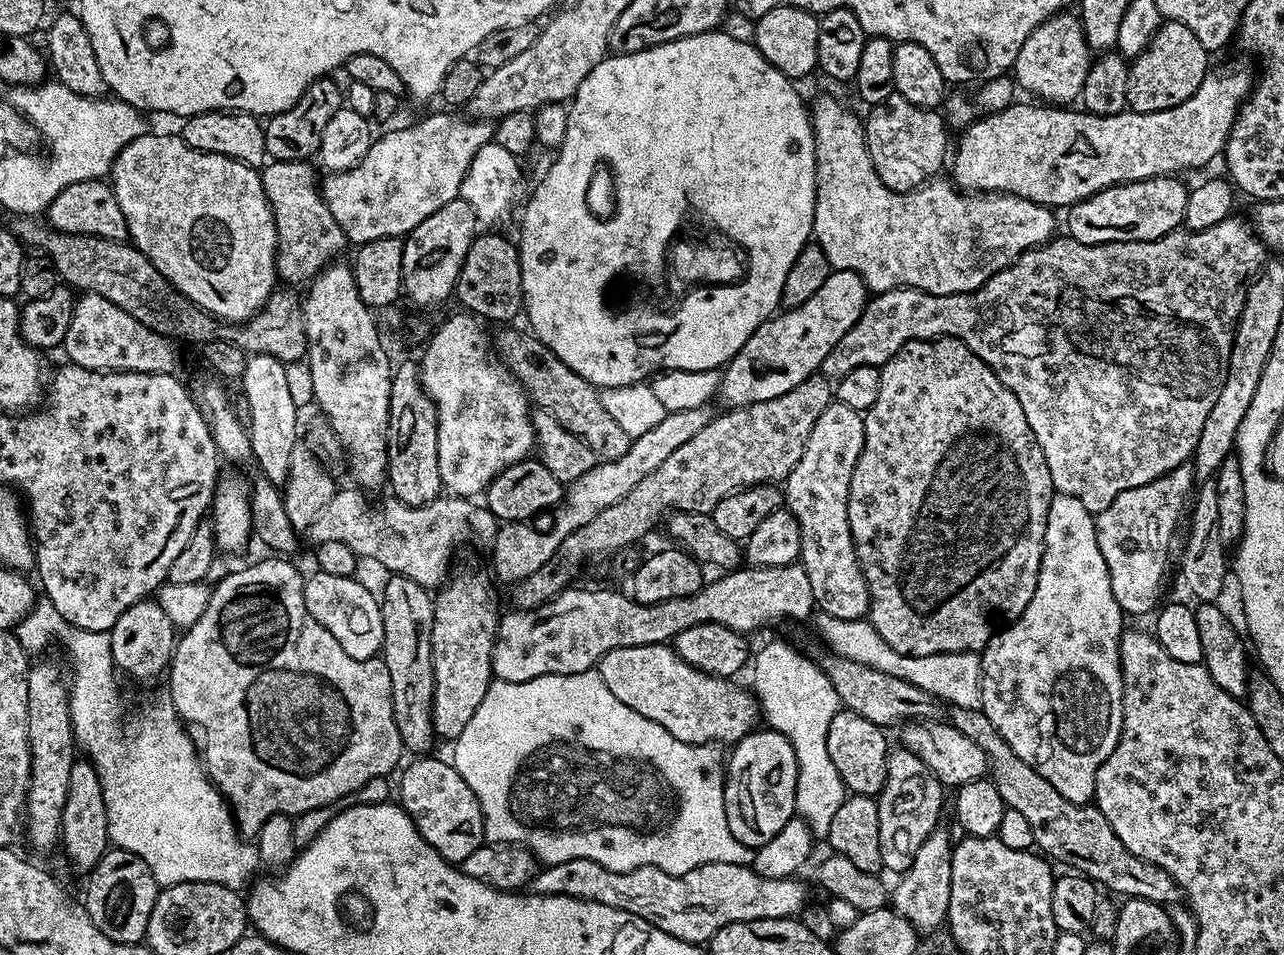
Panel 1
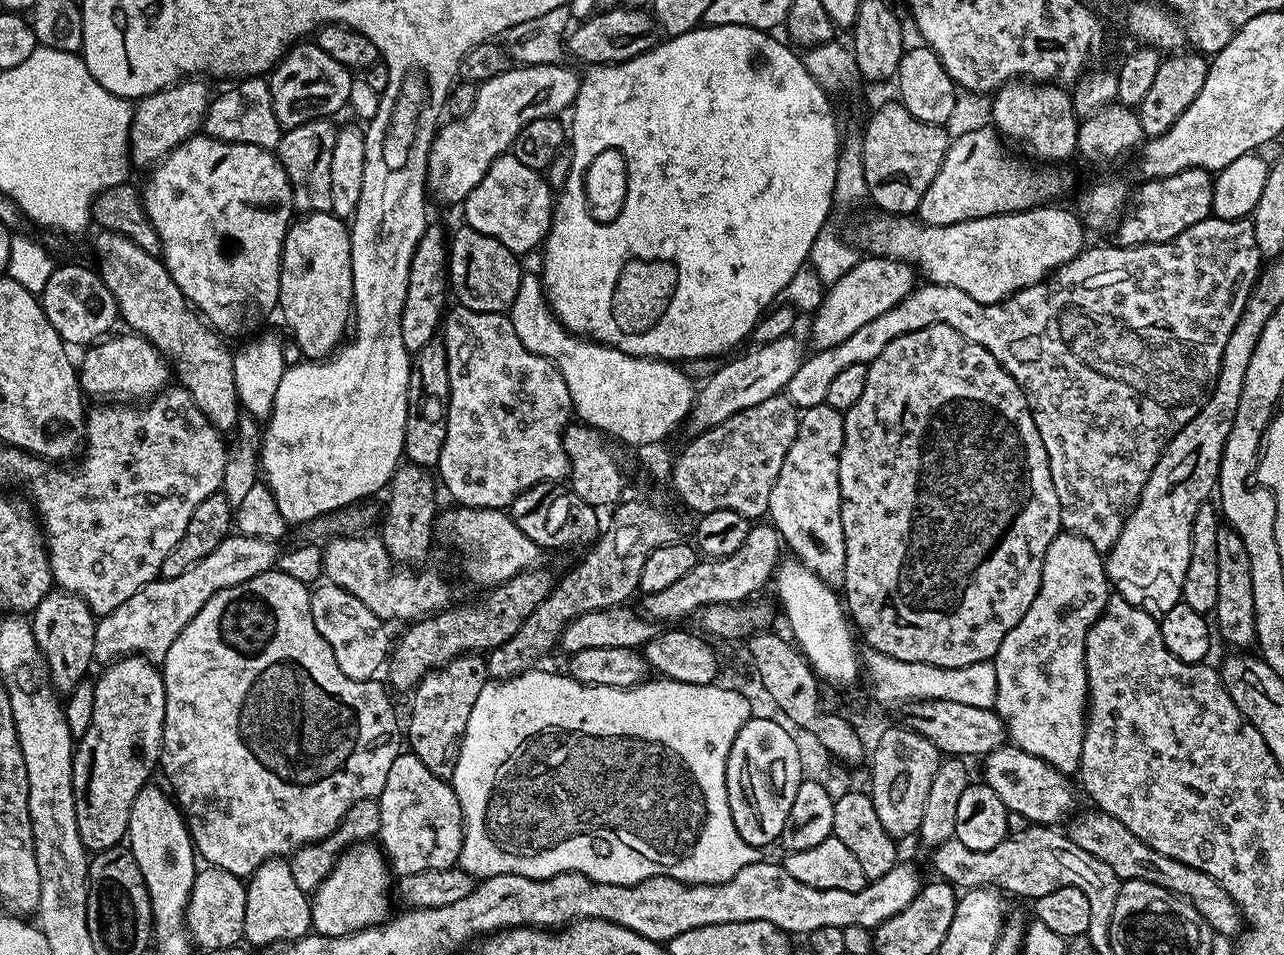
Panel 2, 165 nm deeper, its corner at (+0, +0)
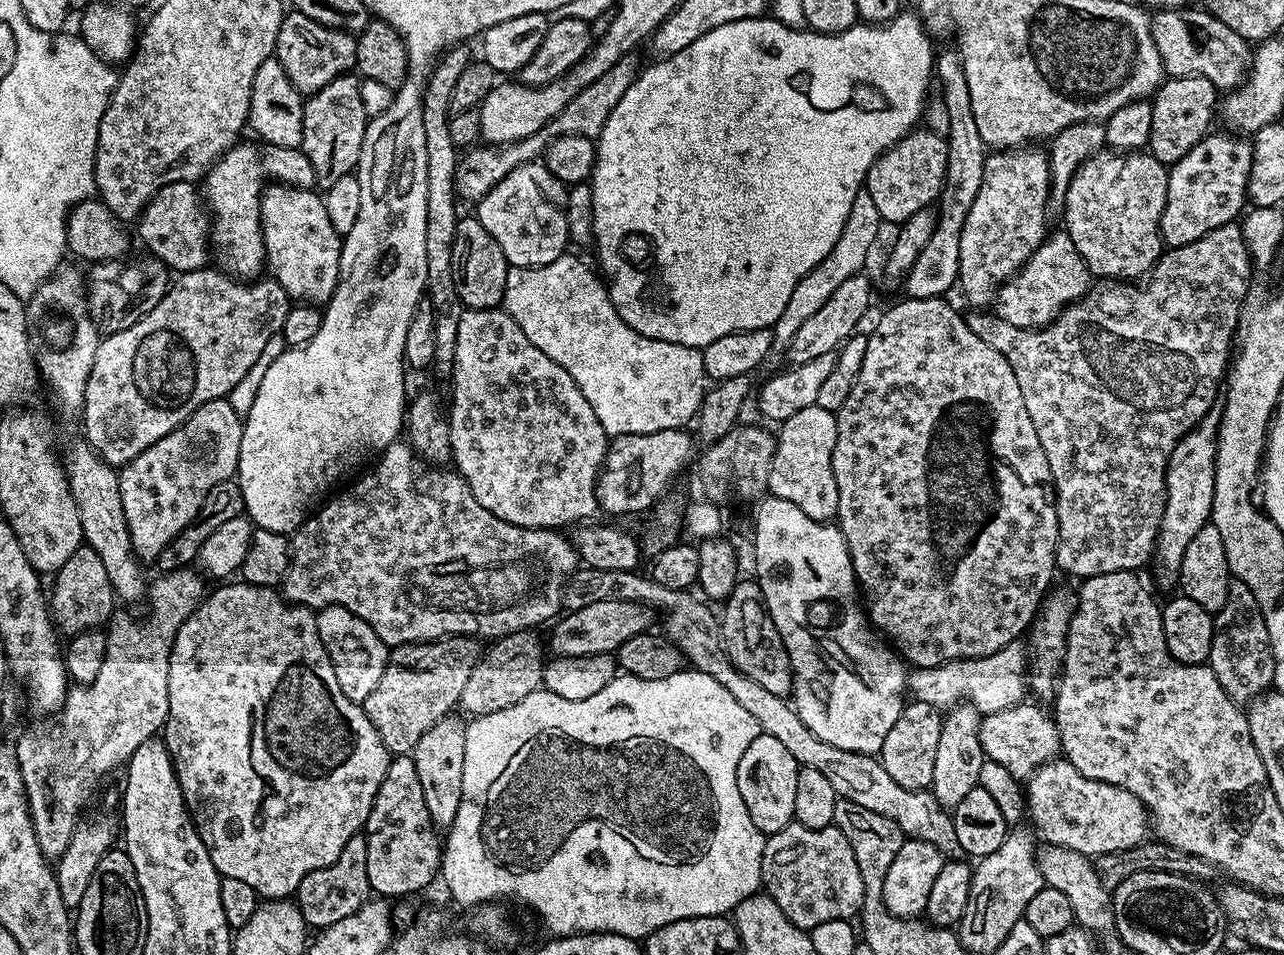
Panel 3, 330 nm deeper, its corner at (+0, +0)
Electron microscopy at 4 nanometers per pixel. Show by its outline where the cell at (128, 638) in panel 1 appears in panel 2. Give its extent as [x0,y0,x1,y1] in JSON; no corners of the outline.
[72,655,166,853]

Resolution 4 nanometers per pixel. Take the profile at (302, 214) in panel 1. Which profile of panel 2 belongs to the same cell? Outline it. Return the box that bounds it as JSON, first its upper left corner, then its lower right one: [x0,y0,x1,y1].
[275,119,338,213]

